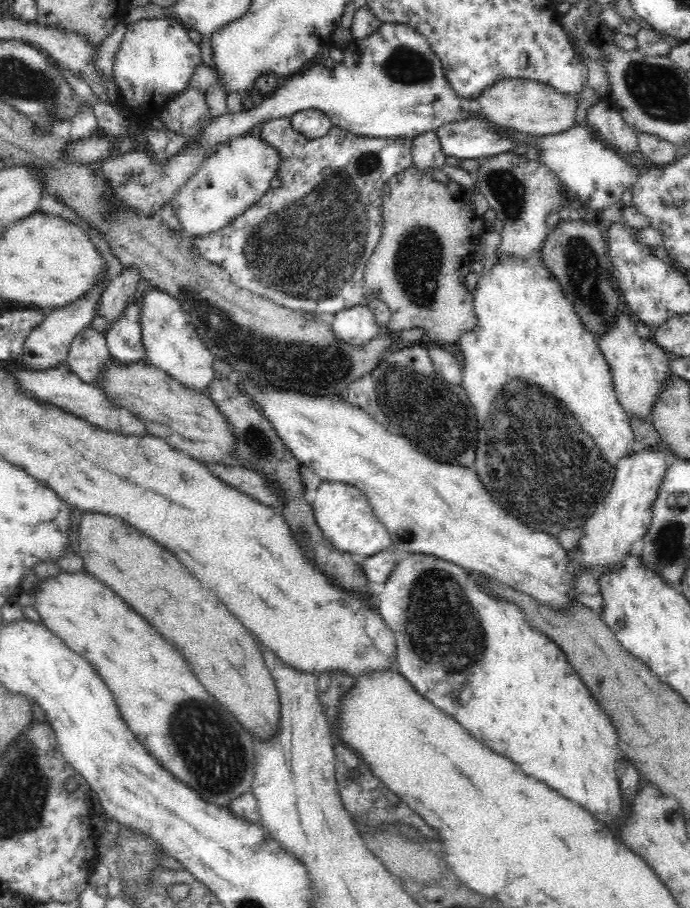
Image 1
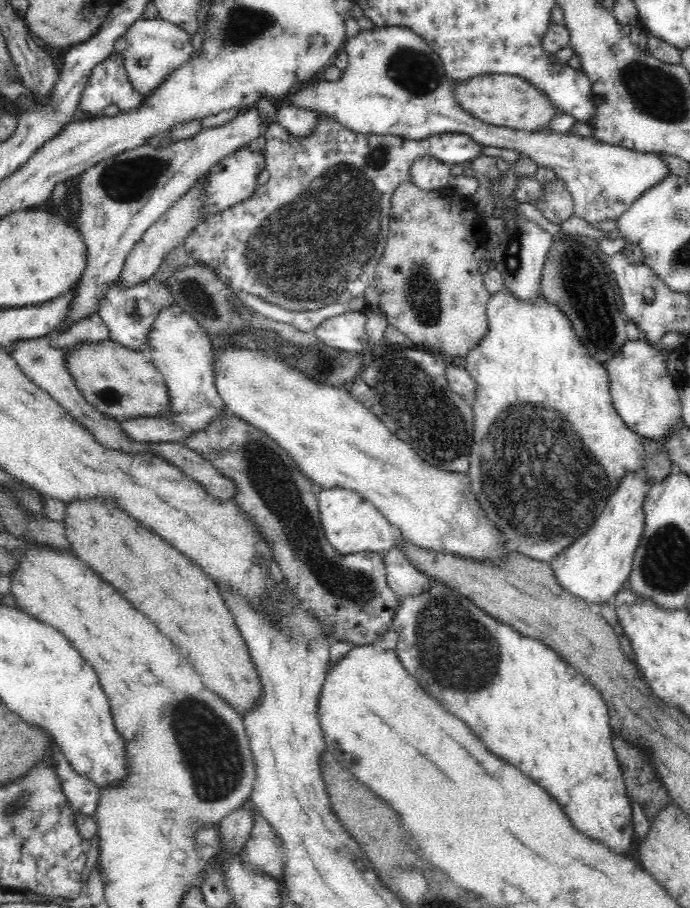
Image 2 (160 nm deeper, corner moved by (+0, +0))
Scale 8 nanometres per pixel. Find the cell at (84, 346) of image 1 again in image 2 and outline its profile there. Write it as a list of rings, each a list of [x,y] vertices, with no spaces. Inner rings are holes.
[[[94,312],[90,316],[80,318],[78,322],[74,322],[73,325],[57,335],[51,345],[57,349],[66,348],[66,346],[76,348],[78,344],[84,344],[84,342],[100,342],[100,340],[108,338],[108,326],[101,319],[101,316]]]

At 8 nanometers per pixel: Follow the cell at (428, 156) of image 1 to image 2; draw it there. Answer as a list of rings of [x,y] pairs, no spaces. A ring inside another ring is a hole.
[[[422,158],[411,166],[409,180],[422,191],[438,191],[449,189],[450,166],[441,164],[436,158]]]

